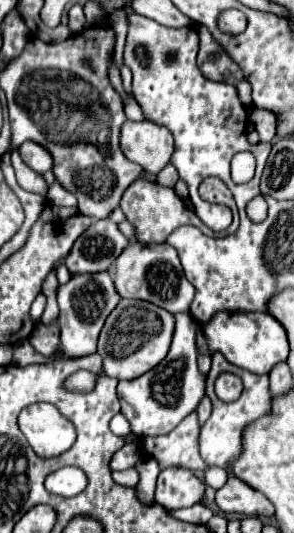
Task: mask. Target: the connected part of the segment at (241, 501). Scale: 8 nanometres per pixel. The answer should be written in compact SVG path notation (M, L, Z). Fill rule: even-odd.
M230 475L228 487L216 493L216 503L224 513L238 517L272 517L274 505L260 493Z

